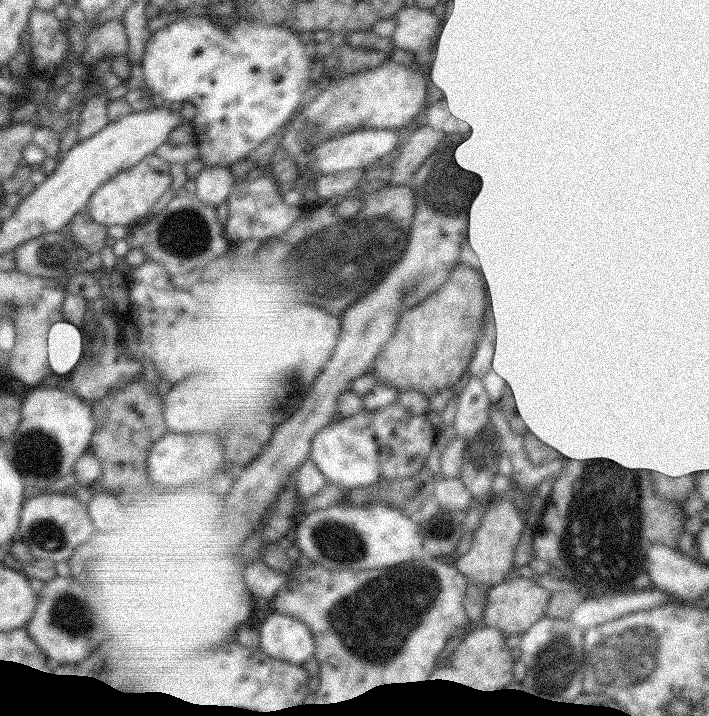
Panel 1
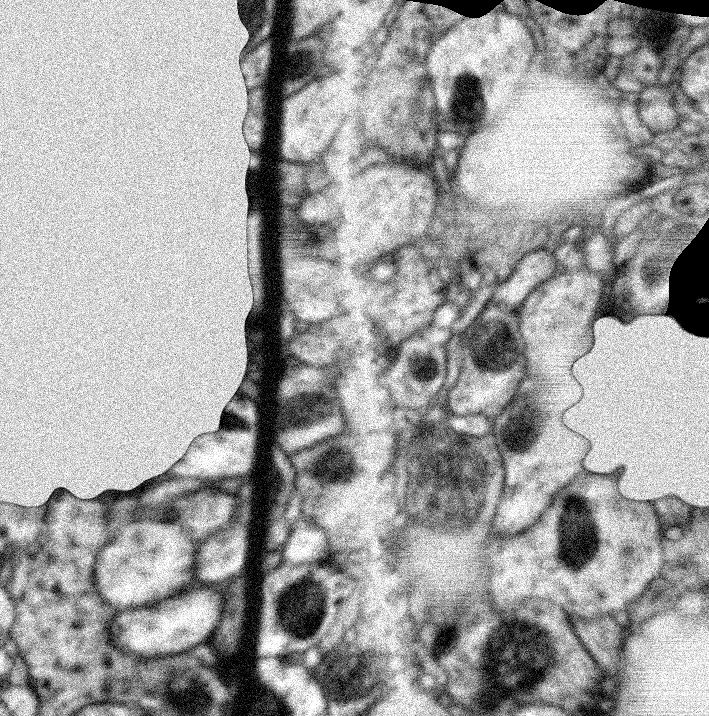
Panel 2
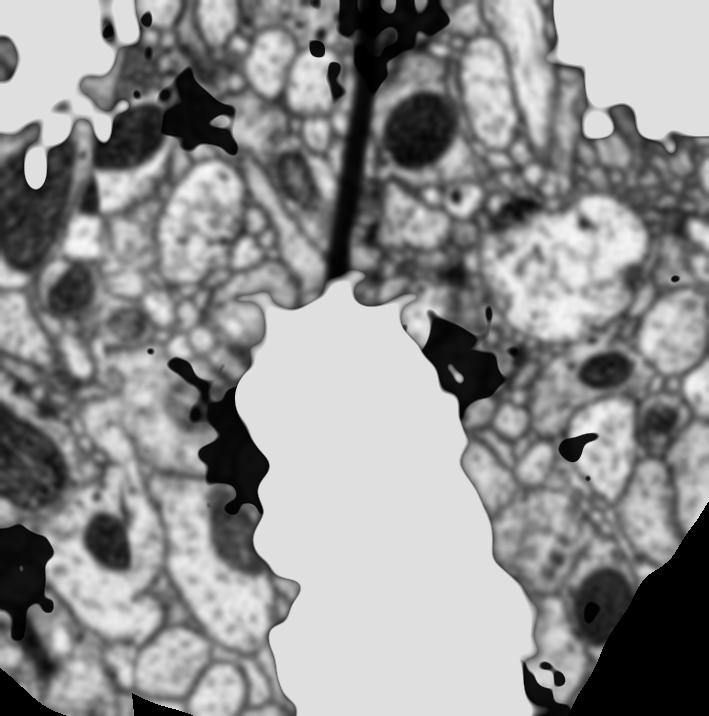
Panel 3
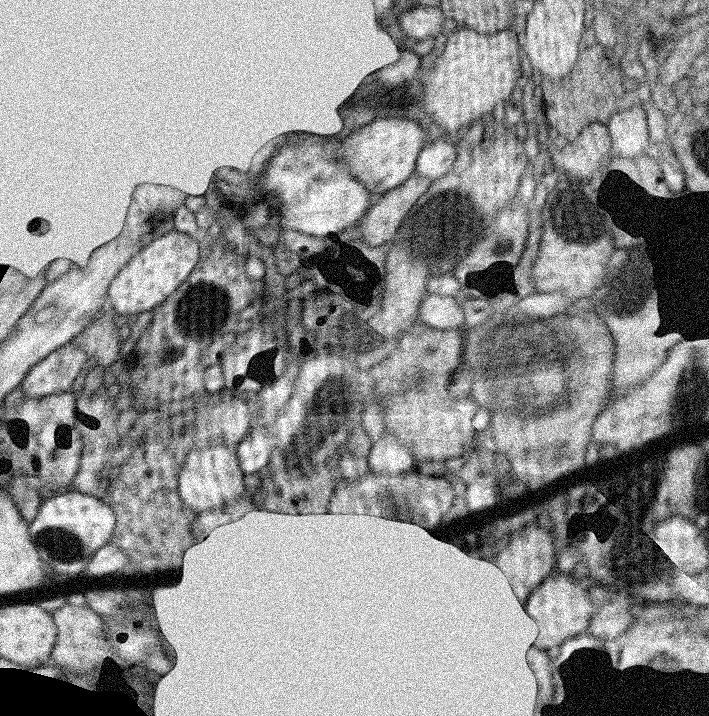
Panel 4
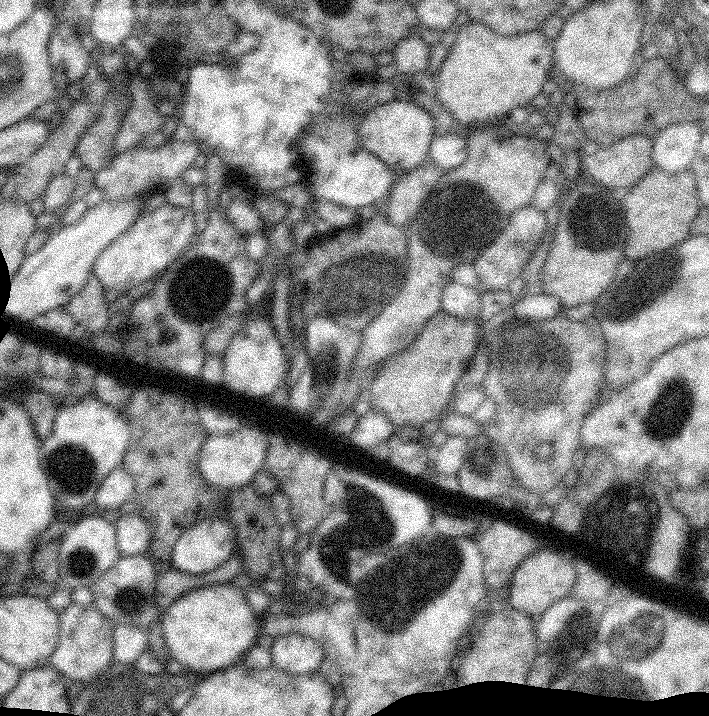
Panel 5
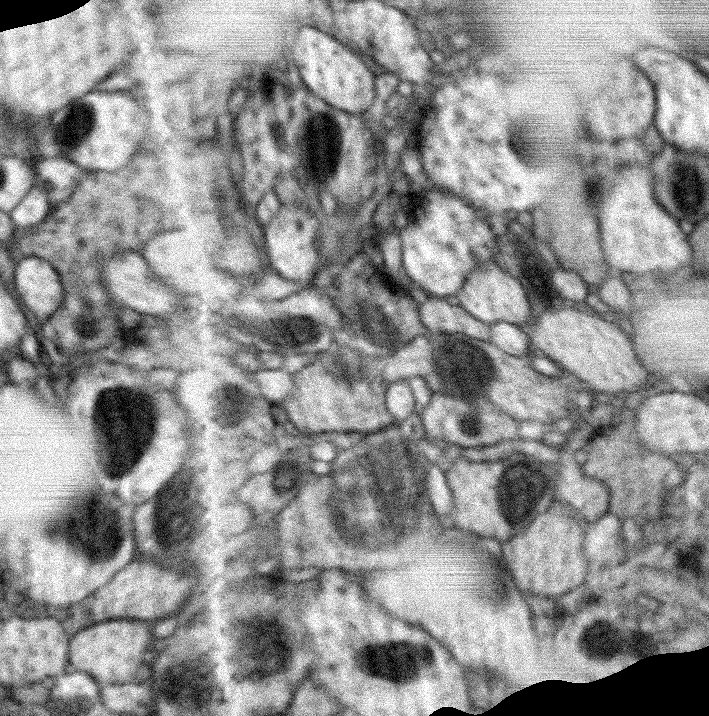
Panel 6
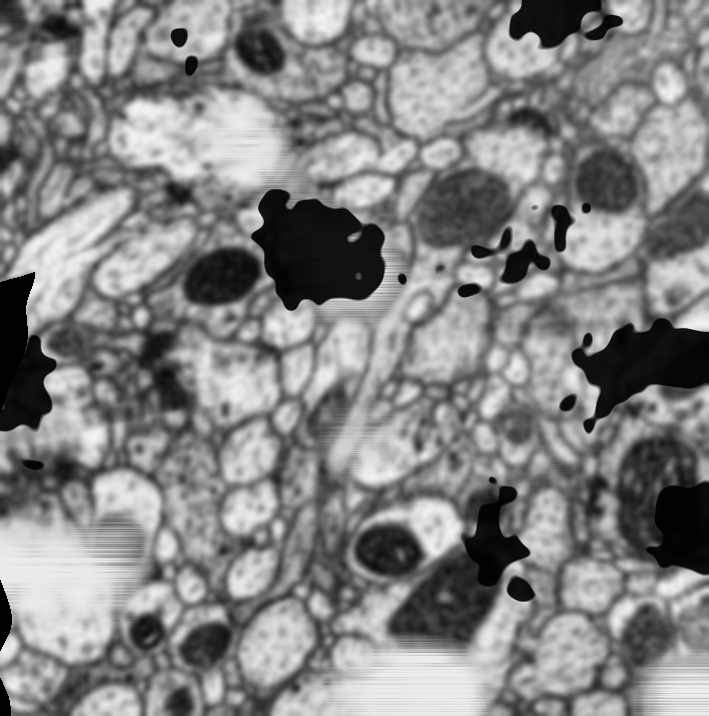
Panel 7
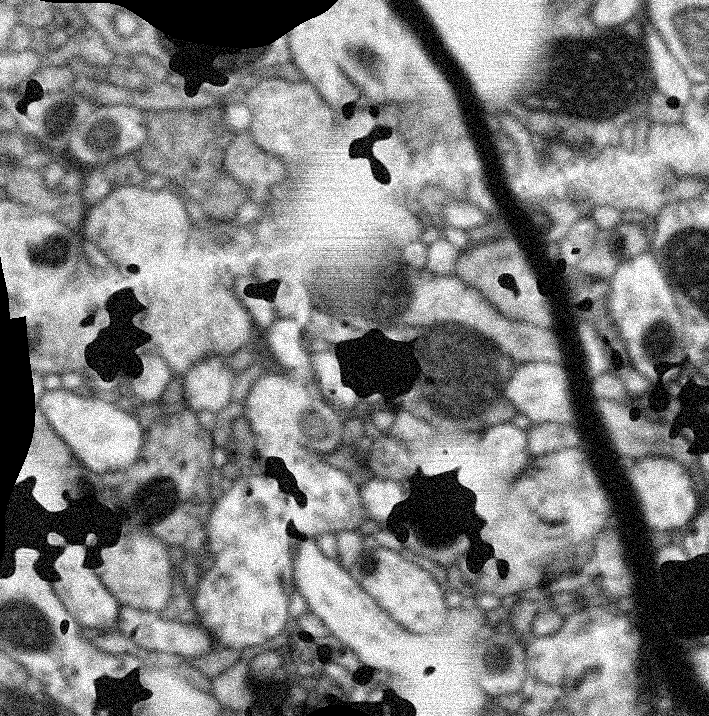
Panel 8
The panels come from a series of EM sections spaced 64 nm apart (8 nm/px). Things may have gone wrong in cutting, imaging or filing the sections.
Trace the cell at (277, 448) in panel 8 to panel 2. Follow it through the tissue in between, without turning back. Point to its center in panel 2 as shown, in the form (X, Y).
(310, 285)

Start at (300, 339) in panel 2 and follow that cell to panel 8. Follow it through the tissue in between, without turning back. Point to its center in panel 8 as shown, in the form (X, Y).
(323, 325)

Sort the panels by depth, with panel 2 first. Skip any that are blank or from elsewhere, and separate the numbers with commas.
2, 6, 4, 5, 3, 7, 1, 8

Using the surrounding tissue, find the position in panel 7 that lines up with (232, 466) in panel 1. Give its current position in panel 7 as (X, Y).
(286, 512)

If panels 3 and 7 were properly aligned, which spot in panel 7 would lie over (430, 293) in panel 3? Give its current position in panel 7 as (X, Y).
(336, 193)

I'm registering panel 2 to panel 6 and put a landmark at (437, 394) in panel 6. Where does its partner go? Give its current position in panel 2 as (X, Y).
(383, 381)

